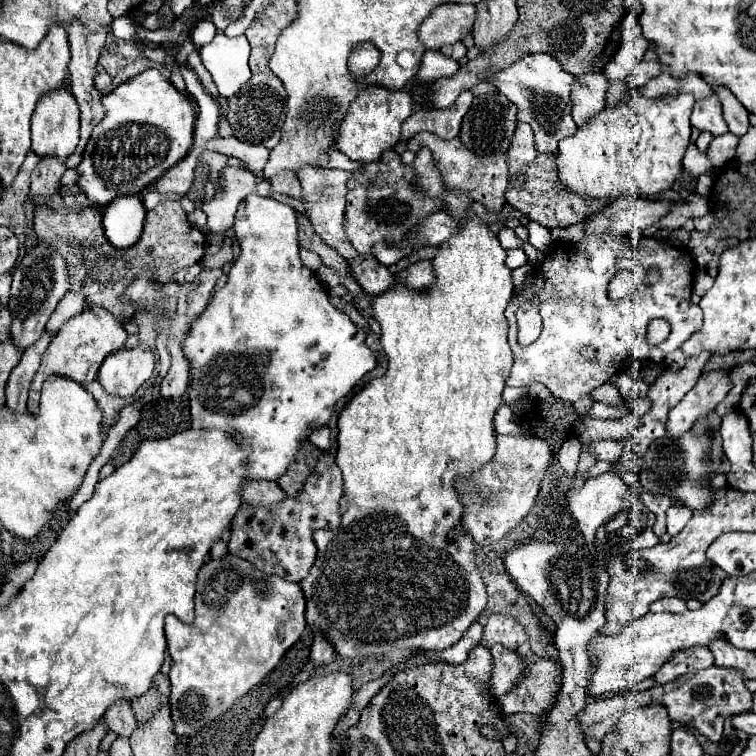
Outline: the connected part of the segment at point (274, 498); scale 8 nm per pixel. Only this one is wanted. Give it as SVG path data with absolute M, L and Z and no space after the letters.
M251 480L245 482L243 490L241 490L241 500L249 502L249 504L275 504L281 502L285 498L283 490L279 488L277 482L271 480Z

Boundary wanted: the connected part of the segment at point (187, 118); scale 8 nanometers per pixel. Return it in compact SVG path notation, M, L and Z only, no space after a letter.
M149 68L127 82L119 84L113 92L105 94L101 98L101 104L105 108L105 118L95 126L87 152L83 154L81 164L75 168L79 174L77 186L83 188L83 192L91 198L91 202L99 206L107 206L117 196L127 194L139 194L143 188L151 186L167 168L177 164L187 156L187 152L193 146L193 132L195 132L195 120L197 112L189 100L189 96L181 94L157 68Z

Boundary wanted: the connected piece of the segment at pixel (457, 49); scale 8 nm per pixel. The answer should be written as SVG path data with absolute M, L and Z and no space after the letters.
M455 42L455 44L443 46L443 48L441 48L441 52L443 52L445 56L455 58L455 60L461 60L461 58L467 54L467 48L465 48L465 44L463 44L463 42Z

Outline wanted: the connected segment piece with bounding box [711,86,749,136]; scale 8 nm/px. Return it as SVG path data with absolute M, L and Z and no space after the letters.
M711 86L713 92L717 94L717 98L721 100L723 106L723 118L729 126L729 132L733 132L735 136L743 136L749 128L749 120L747 120L747 108L743 108L739 104L739 100L735 100L735 96L731 96L731 92L727 92L723 86Z

